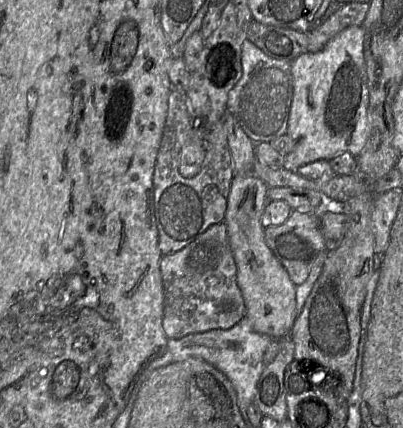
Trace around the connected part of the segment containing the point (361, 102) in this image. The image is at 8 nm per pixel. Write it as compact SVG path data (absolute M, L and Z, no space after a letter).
M350 26L334 36L318 52L306 52L291 61L294 94L290 108L287 135L294 141L294 148L285 155L283 168L290 171L316 160L331 160L345 152L358 157L365 148L370 135L368 118L369 89L364 60L363 26Z

